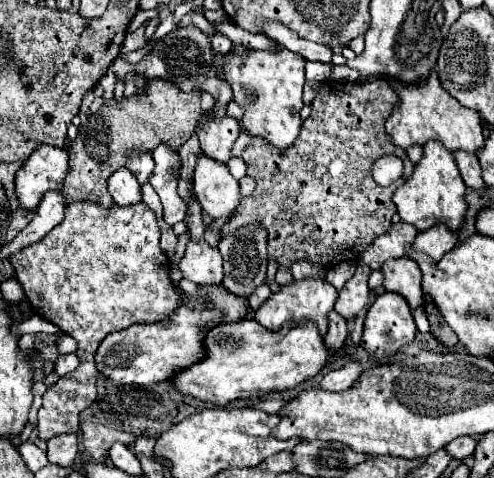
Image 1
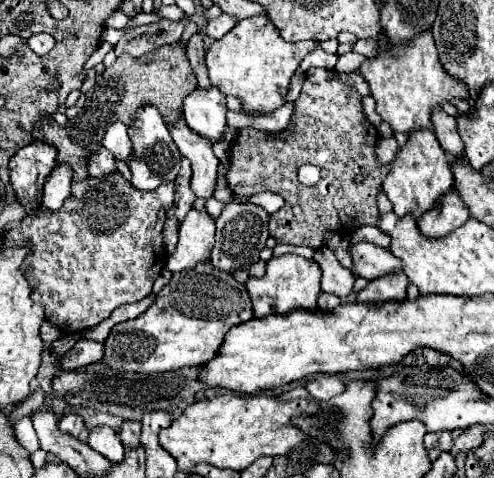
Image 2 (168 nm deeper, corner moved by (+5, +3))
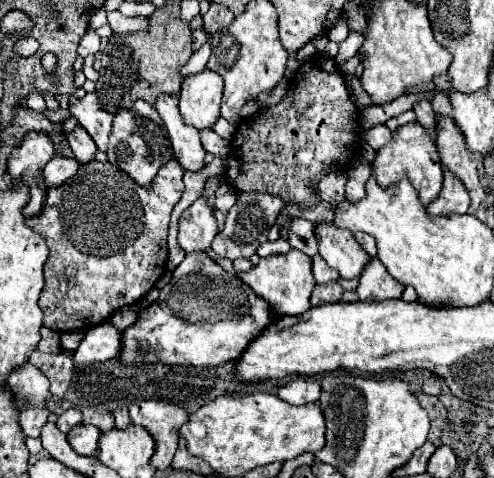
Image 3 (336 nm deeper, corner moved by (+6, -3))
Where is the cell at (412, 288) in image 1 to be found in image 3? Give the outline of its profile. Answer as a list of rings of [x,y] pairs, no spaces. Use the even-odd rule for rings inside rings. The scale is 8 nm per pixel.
[[[316,224],[316,236],[320,240],[320,256],[338,270],[346,280],[360,278],[362,270],[370,262],[366,250],[354,240],[350,230],[340,230],[334,224]]]

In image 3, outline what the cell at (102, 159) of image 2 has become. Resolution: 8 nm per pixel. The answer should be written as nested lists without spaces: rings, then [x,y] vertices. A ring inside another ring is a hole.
[[[76,128],[70,136],[68,136],[68,144],[74,152],[74,158],[80,162],[80,164],[88,164],[88,162],[94,162],[96,160],[96,144],[92,142],[92,138],[88,138],[86,130],[84,128]]]

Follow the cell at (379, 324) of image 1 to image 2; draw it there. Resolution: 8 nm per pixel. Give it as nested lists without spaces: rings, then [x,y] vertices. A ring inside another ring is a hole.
[[[393,272],[389,276],[379,276],[377,280],[371,280],[359,294],[357,302],[369,302],[369,304],[381,304],[387,300],[405,300],[409,278],[403,272]]]

